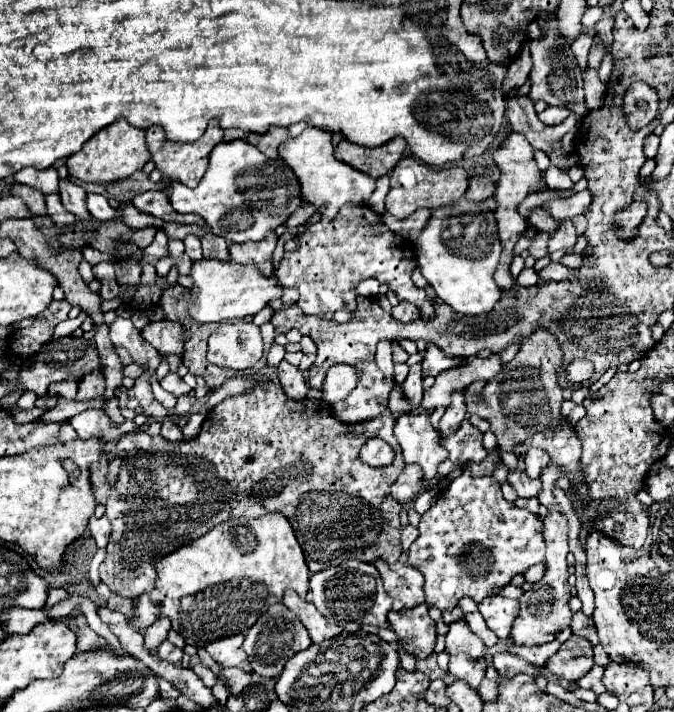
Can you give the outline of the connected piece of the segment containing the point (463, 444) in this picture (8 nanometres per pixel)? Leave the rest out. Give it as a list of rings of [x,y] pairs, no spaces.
[[[469,421],[461,423],[461,429],[455,435],[443,437],[441,445],[449,451],[449,457],[439,465],[439,473],[447,477],[451,471],[459,469],[467,461],[481,463],[487,457],[487,451],[483,449],[483,433],[473,427]]]

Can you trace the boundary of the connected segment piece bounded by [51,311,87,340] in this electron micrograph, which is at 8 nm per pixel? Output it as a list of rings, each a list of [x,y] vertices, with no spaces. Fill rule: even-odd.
[[[82,311],[77,316],[77,318],[74,318],[74,319],[68,318],[62,322],[60,322],[55,327],[54,333],[51,338],[57,340],[57,339],[70,335],[70,333],[72,333],[73,331],[75,331],[76,329],[81,327],[82,323],[86,319],[86,317],[87,317],[87,315],[85,315],[85,313],[83,313],[83,311]]]

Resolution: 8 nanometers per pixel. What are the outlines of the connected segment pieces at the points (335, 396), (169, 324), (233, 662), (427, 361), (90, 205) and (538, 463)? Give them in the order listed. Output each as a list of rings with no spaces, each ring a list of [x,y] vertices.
[[[335,365],[327,371],[325,383],[323,383],[323,401],[337,403],[339,399],[345,399],[355,387],[357,387],[357,373],[351,365]]]
[[[169,319],[147,323],[141,331],[143,339],[165,355],[181,355],[185,349],[185,329]]]
[[[243,633],[231,635],[227,639],[217,639],[215,643],[209,643],[205,651],[223,667],[239,667],[245,671],[251,671],[247,653],[243,651]]]
[[[427,343],[427,353],[423,359],[423,373],[425,375],[437,377],[439,373],[443,373],[455,365],[459,365],[459,361],[455,357],[447,357],[447,355],[443,355],[443,351],[435,343]]]
[[[87,193],[87,211],[97,221],[113,221],[117,217],[117,211],[109,207],[107,199],[103,195],[95,195],[95,193]]]
[[[529,449],[525,455],[525,471],[531,479],[539,479],[541,469],[549,463],[549,455],[543,449]]]

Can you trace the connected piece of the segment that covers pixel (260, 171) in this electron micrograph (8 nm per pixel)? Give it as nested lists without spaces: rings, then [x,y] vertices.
[[[229,141],[219,143],[209,155],[209,167],[203,175],[201,183],[195,189],[179,185],[177,181],[169,181],[169,201],[177,213],[195,213],[205,219],[211,227],[211,233],[223,237],[227,243],[245,243],[249,239],[259,241],[265,233],[275,231],[279,225],[287,221],[287,217],[301,205],[299,199],[299,183],[293,171],[281,159],[267,159],[257,147],[251,147],[247,141]]]

